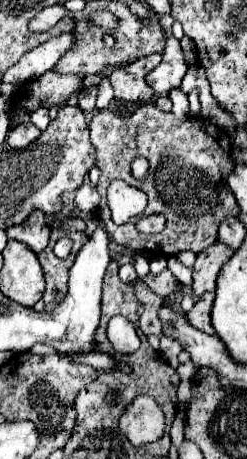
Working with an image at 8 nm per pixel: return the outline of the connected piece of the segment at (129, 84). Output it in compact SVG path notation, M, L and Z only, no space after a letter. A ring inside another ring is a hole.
M161 55L143 57L131 65L119 67L109 75L109 81L115 89L115 99L119 101L149 101L153 97L153 89L145 83L145 75L153 71L161 61Z

